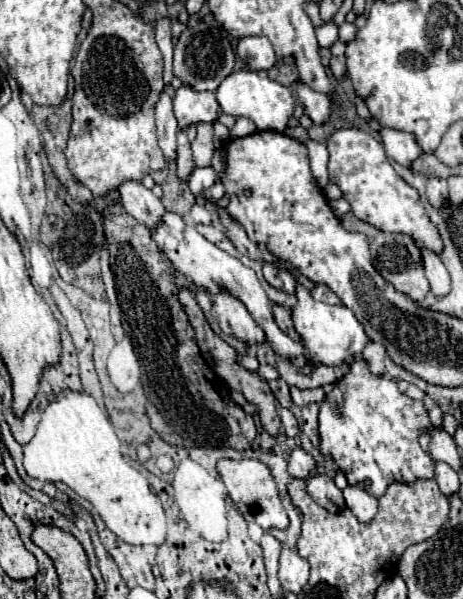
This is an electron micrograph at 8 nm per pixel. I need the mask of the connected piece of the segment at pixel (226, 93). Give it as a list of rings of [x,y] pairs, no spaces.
[[[251,69],[233,71],[217,89],[217,101],[223,109],[223,113],[229,113],[233,117],[247,117],[251,119],[259,131],[279,131],[283,133],[287,127],[289,117],[295,109],[295,99],[287,87],[283,87],[277,81],[271,81],[265,71],[257,73]]]

